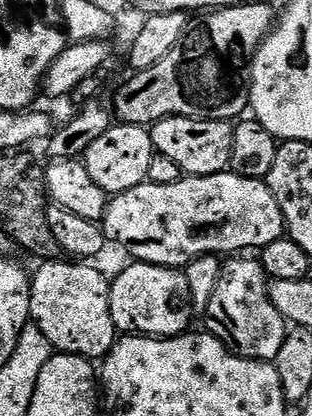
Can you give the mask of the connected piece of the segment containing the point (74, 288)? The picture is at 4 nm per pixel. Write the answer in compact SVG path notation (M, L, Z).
M69 259L38 264L37 274L32 274L29 286L29 312L32 324L47 335L56 352L103 359L117 344L119 334L111 319L110 278L89 265L92 264L74 263Z

